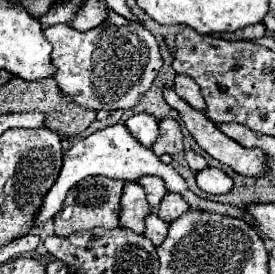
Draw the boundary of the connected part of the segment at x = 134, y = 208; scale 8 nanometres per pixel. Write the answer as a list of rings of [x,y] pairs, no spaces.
[[[126,182],[120,200],[120,226],[136,234],[144,234],[144,218],[150,214],[150,204],[138,182]]]

